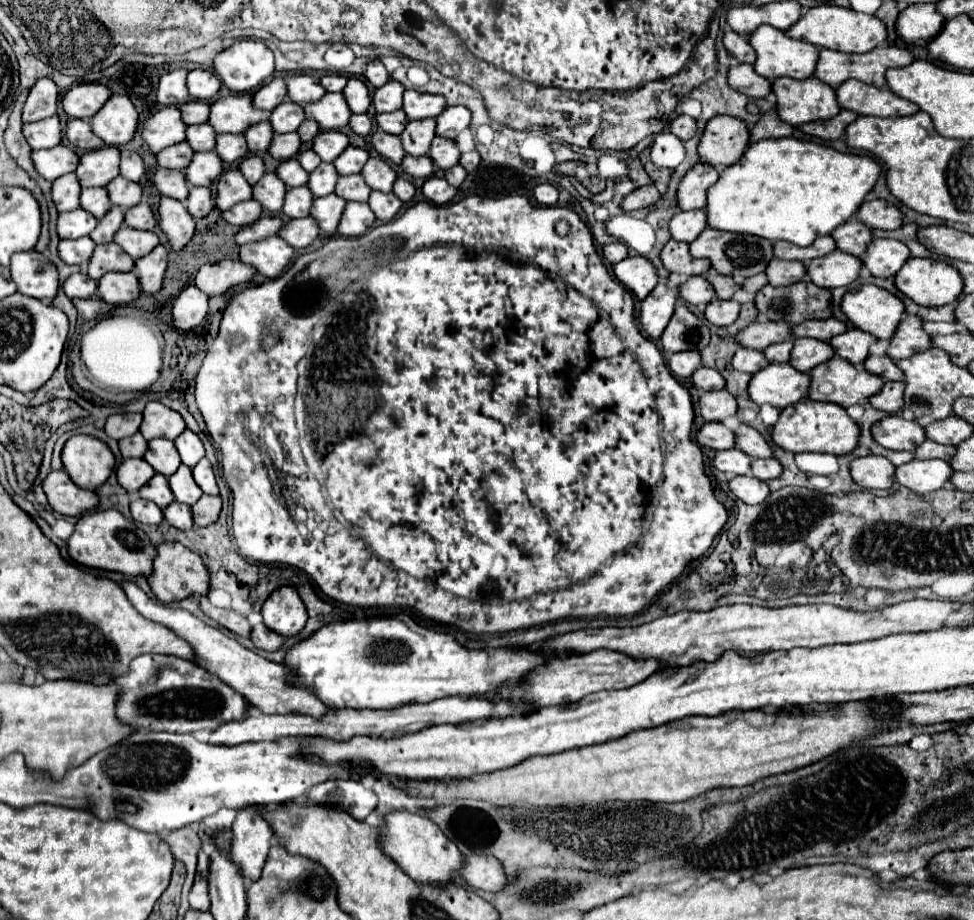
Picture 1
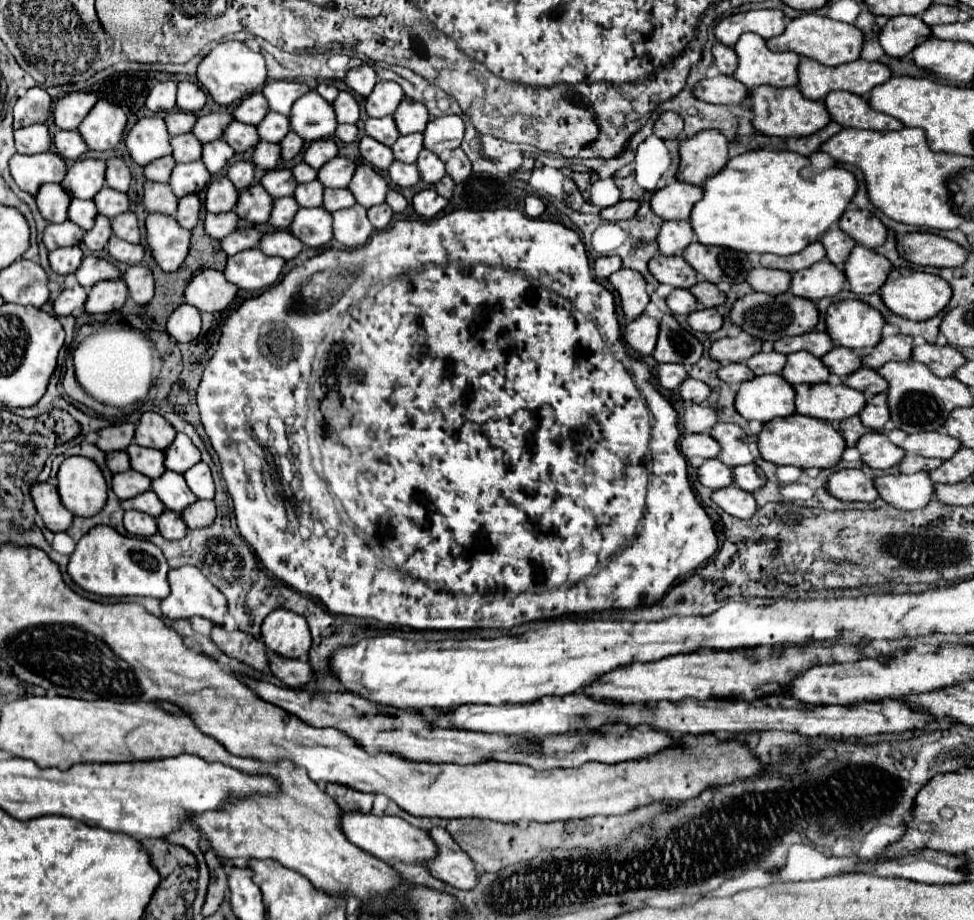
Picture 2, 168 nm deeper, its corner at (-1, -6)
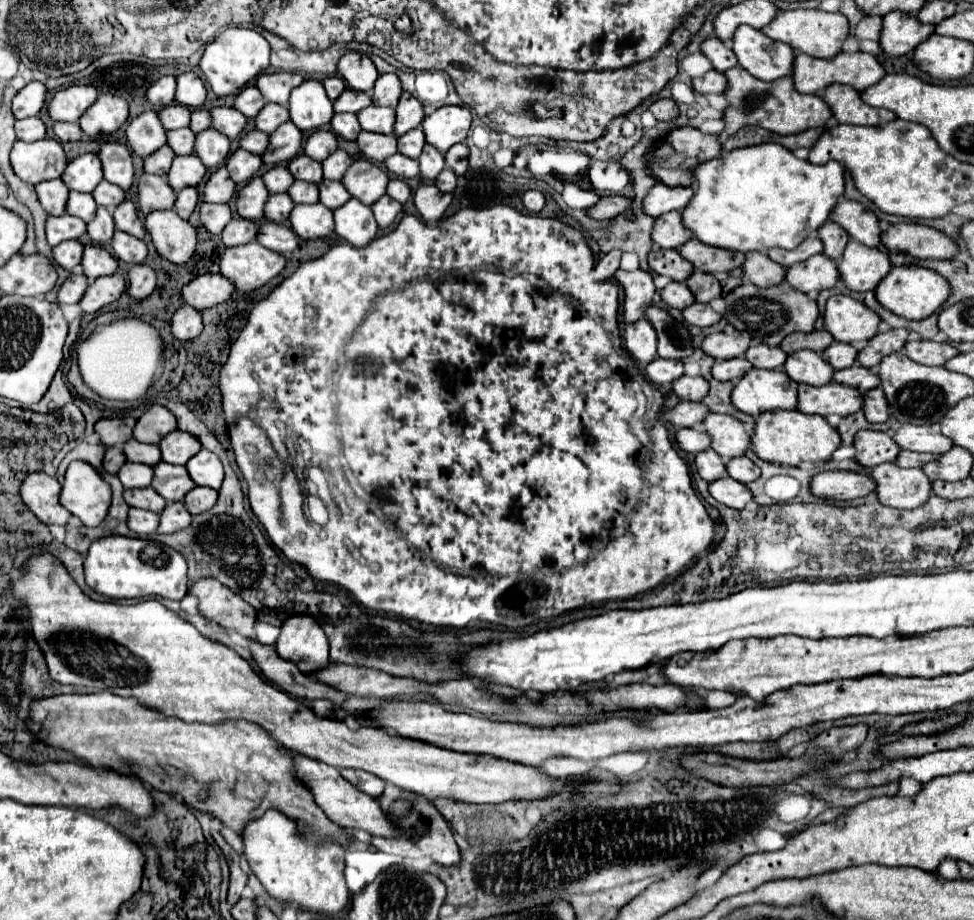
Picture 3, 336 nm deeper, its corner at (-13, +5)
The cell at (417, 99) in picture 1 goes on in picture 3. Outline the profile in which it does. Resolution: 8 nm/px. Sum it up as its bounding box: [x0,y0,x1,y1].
[394,92,424,136]

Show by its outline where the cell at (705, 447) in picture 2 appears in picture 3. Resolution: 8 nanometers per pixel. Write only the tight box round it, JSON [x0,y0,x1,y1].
[674,428,710,454]

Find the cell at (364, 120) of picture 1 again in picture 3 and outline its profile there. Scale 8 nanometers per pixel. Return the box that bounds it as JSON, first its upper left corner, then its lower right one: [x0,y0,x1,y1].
[330,114,360,140]

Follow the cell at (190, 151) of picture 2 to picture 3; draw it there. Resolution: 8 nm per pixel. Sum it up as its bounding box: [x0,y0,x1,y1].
[166,128,194,156]

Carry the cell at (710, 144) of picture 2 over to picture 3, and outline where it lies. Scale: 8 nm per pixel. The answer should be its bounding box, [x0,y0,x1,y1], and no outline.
[648,126,720,188]

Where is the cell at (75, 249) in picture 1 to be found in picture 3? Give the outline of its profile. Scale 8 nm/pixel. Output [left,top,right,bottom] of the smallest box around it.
[52,240,82,270]

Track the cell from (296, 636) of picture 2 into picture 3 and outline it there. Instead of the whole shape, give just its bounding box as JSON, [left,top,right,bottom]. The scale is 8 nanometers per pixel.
[276,614,328,676]

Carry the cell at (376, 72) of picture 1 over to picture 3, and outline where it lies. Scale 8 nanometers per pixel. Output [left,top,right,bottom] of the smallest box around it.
[338,52,378,90]

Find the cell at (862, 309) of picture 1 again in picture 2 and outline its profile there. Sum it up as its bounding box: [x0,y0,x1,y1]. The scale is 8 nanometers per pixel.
[826,299,884,353]

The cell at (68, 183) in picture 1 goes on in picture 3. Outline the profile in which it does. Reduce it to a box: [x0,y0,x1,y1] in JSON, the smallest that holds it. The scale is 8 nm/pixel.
[36,178,68,216]

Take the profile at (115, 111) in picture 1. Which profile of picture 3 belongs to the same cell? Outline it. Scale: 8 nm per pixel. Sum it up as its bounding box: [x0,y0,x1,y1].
[80,94,128,138]

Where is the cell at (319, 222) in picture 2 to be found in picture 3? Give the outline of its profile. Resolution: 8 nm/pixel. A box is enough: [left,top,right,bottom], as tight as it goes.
[290,204,334,238]

